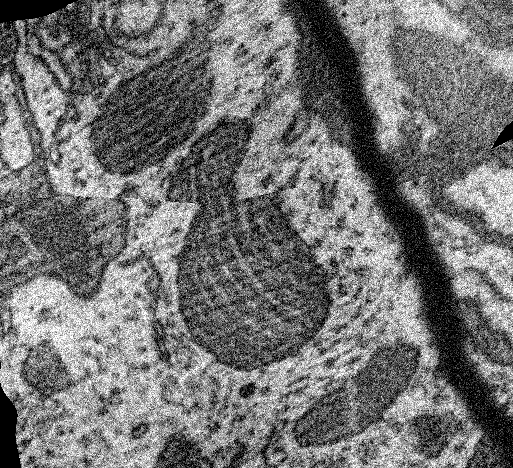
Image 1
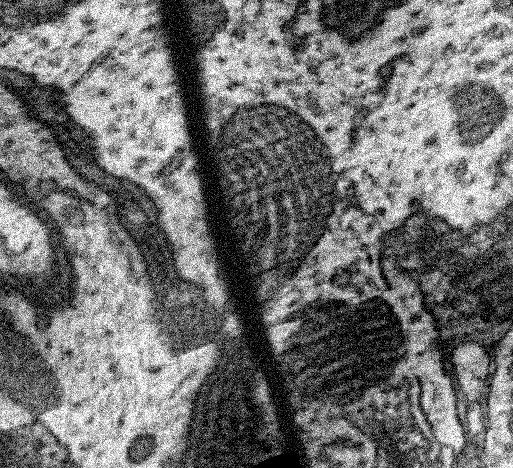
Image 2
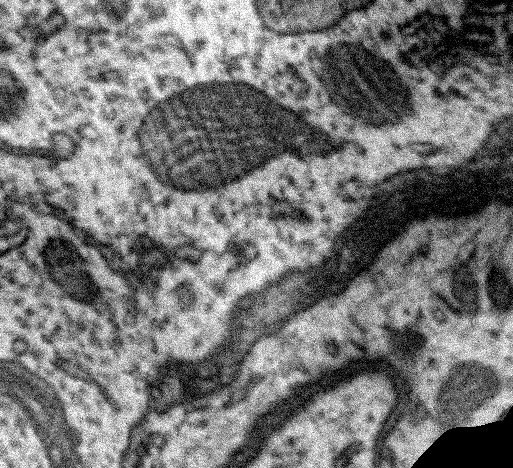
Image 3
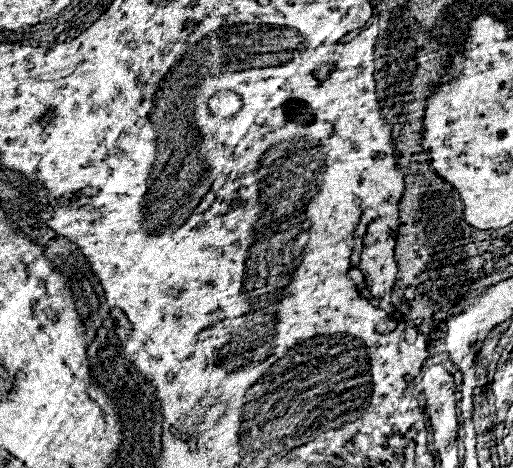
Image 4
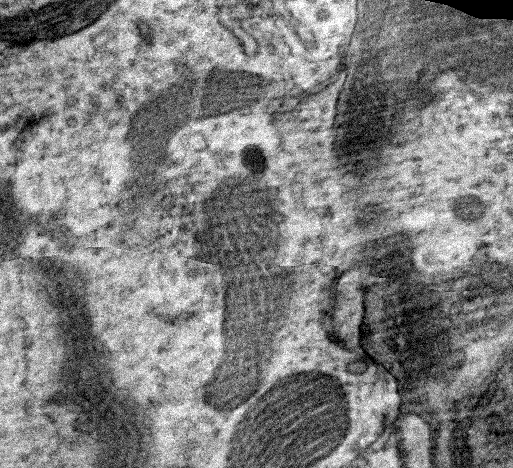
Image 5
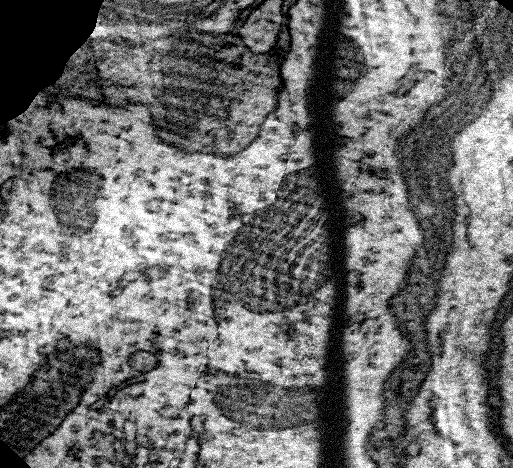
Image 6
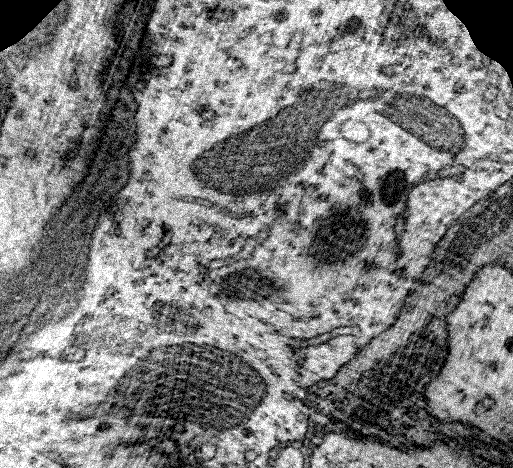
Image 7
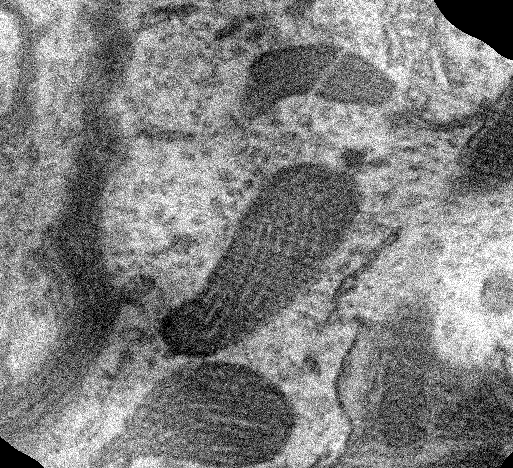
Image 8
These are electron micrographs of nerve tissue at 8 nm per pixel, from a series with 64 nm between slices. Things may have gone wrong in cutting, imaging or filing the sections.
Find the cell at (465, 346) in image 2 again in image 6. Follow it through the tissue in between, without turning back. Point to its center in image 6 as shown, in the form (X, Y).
(260, 30)

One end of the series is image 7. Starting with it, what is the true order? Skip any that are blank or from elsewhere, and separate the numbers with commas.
7, 4, 5, 8, 1, 2, 6, 3

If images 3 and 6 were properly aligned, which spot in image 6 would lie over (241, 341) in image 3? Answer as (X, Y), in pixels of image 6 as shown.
(408, 329)

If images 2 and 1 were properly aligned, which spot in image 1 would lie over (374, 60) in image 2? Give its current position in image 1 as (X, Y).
(161, 429)

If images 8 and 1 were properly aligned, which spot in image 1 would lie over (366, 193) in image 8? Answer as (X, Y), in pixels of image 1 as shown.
(225, 366)

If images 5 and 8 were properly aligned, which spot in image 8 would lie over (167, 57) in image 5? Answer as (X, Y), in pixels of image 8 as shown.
(318, 22)

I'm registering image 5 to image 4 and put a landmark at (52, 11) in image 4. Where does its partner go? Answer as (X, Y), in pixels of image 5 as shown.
(32, 8)

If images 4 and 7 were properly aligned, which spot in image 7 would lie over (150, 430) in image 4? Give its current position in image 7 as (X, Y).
(63, 312)

